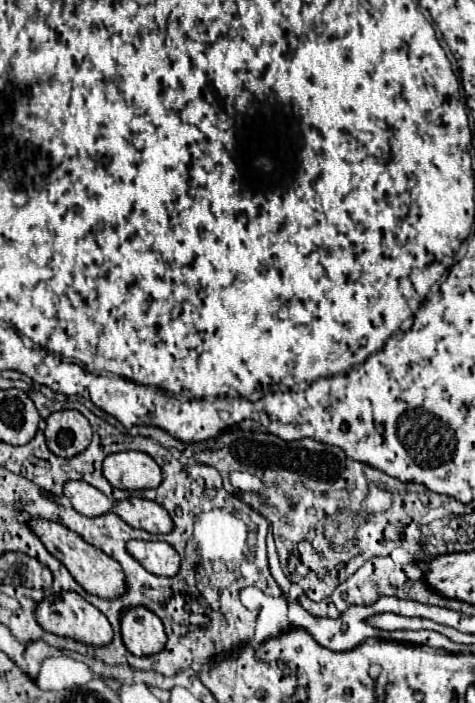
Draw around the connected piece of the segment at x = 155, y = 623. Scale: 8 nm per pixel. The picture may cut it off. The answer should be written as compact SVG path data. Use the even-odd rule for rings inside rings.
M133 607L123 611L121 635L125 647L137 657L161 653L167 643L163 623L145 607Z

